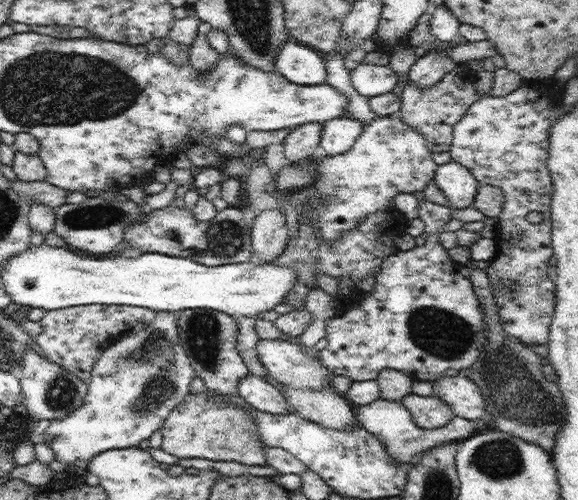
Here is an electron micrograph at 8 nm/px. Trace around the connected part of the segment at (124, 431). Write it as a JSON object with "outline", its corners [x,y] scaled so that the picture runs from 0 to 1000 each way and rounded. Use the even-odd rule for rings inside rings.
{"outline":[[[273,624],[270,638],[266,638],[253,658],[211,676],[208,682],[197,686],[197,690],[176,700],[175,710],[161,730],[157,760],[152,766],[152,782],[145,810],[137,810],[137,814],[111,838],[87,838],[87,850],[76,864],[80,878],[74,886],[87,890],[87,896],[93,906],[93,918],[100,918],[111,926],[118,926],[119,930],[126,930],[128,922],[159,920],[159,914],[166,914],[166,910],[171,910],[180,902],[216,898],[218,894],[239,894],[239,886],[242,886],[246,878],[256,878],[266,862],[279,858],[284,850],[285,838],[294,830],[294,824],[318,798],[318,794],[322,794],[322,790],[327,788],[325,774],[329,774],[332,758],[339,752],[336,736],[327,728],[327,718],[324,716],[317,694],[311,690],[311,672],[308,650],[304,650],[304,634],[306,630],[294,630],[294,626]]]}

